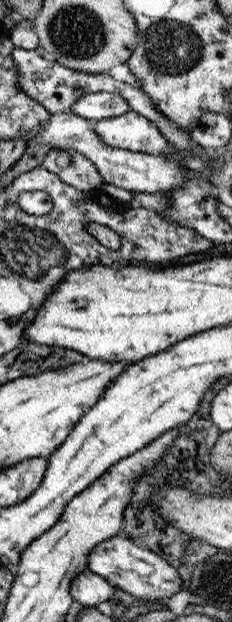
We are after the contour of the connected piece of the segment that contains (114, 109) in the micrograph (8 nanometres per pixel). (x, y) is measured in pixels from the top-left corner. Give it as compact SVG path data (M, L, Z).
M105 91L83 95L71 108L73 114L92 122L115 118L127 113L129 110L123 97Z

